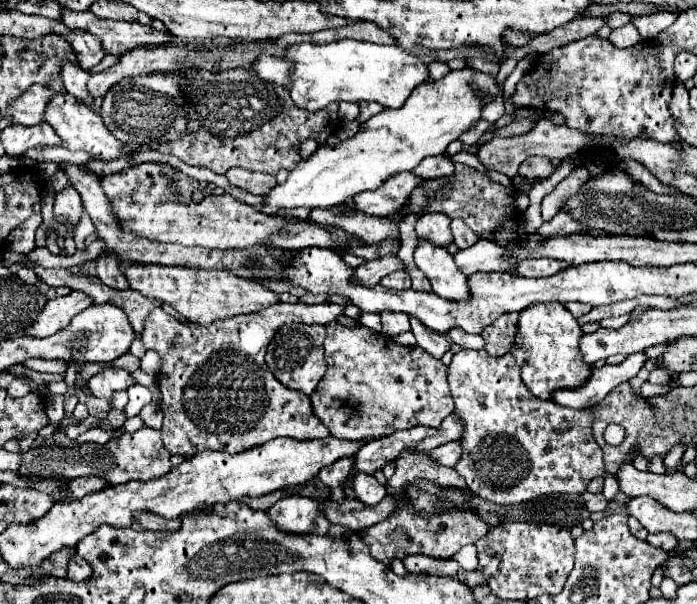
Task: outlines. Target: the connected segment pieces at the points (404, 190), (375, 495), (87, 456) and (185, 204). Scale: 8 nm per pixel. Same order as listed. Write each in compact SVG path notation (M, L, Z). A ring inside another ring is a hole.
M397 172L391 180L385 180L381 188L373 192L361 192L361 196L353 198L357 210L371 216L389 216L407 204L411 190L421 184L421 178L413 172Z
M359 474L353 480L353 490L357 494L357 500L361 500L367 506L379 504L387 496L387 488L381 486L373 476L369 474Z
M143 426L133 434L123 434L121 438L113 438L107 444L95 444L95 442L77 444L77 440L71 440L65 432L57 430L47 438L37 436L33 440L33 446L27 452L23 452L19 476L29 480L57 478L63 482L81 476L97 476L103 478L107 484L115 486L115 484L125 484L129 480L151 480L167 474L171 470L169 458L171 454L165 450L161 434L147 426Z
M145 162L133 168L125 168L117 174L105 176L101 178L101 186L107 194L107 198L111 200L113 212L119 220L119 224L125 230L131 230L139 236L145 236L149 240L159 240L159 242L177 242L183 246L203 246L203 248L221 248L221 250L231 250L231 248L251 248L257 244L269 244L269 246L279 246L279 248L287 248L287 250L301 250L307 246L319 246L319 248L329 248L333 252L337 252L333 248L333 236L329 236L329 230L321 224L309 222L309 220L299 220L293 216L265 216L263 212L259 212L255 206L249 206L241 200L235 200L229 194L223 196L205 196L203 202L195 204L191 200L191 194L199 187L199 182L182 172L173 170L169 164L155 164L155 162ZM175 176L175 186L177 186L177 194L169 192L169 184L171 178Z

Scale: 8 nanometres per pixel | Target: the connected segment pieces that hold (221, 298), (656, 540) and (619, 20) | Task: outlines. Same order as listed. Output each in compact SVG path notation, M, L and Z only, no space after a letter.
M131 262L125 268L125 276L131 290L141 292L147 298L161 300L173 306L181 316L191 322L211 324L221 318L233 318L239 314L251 314L277 304L277 294L263 288L259 282L251 282L239 276L233 276L229 270L203 270L203 268L185 268L185 266L163 266L163 264L145 264Z
M663 532L663 534L649 534L647 542L651 546L655 546L655 548L663 548L665 552L671 552L671 550L677 548L677 538L667 534L667 532Z
M613 12L609 18L611 18L611 20L609 20L609 26L611 26L611 28L619 28L619 26L625 26L625 24L633 22L637 16L625 14L625 12Z

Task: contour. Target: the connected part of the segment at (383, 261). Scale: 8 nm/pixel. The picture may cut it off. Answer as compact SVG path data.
M385 256L385 258L379 258L379 260L367 260L367 262L363 262L361 266L355 268L357 280L361 280L361 284L365 284L365 288L371 288L383 276L387 276L387 274L391 274L395 270L403 270L397 256Z

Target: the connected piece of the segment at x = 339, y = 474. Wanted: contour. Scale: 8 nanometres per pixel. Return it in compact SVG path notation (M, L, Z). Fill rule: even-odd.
M353 456L341 458L341 460L329 464L329 468L321 468L321 472L317 474L317 478L325 486L331 488L332 493L330 499L340 503L345 498L345 492L341 492L341 486L345 484L347 476L351 474L351 466L353 466Z

